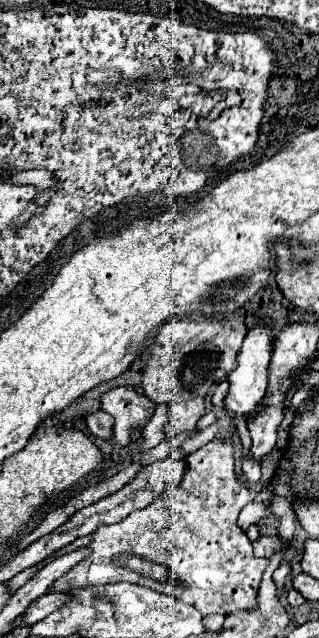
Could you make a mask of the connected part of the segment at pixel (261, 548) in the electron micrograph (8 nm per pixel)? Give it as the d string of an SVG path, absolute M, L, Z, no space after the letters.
M259 537L257 543L253 543L255 557L269 557L273 551L287 551L289 543L283 543L279 537Z

